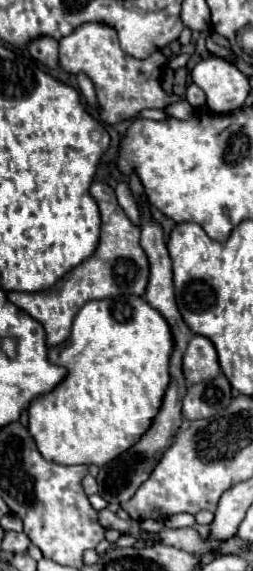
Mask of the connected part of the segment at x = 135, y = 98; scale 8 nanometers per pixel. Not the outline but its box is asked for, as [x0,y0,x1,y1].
[59,23,173,125]

